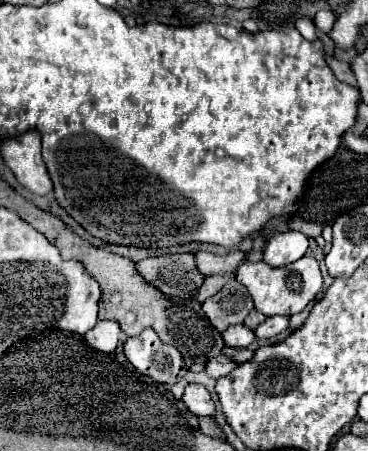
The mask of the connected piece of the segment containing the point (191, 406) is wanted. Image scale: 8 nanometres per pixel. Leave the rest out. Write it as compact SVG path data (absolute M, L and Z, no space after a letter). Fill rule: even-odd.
M188 384L186 390L184 390L182 400L186 402L188 410L196 416L214 416L216 414L214 400L202 384Z

